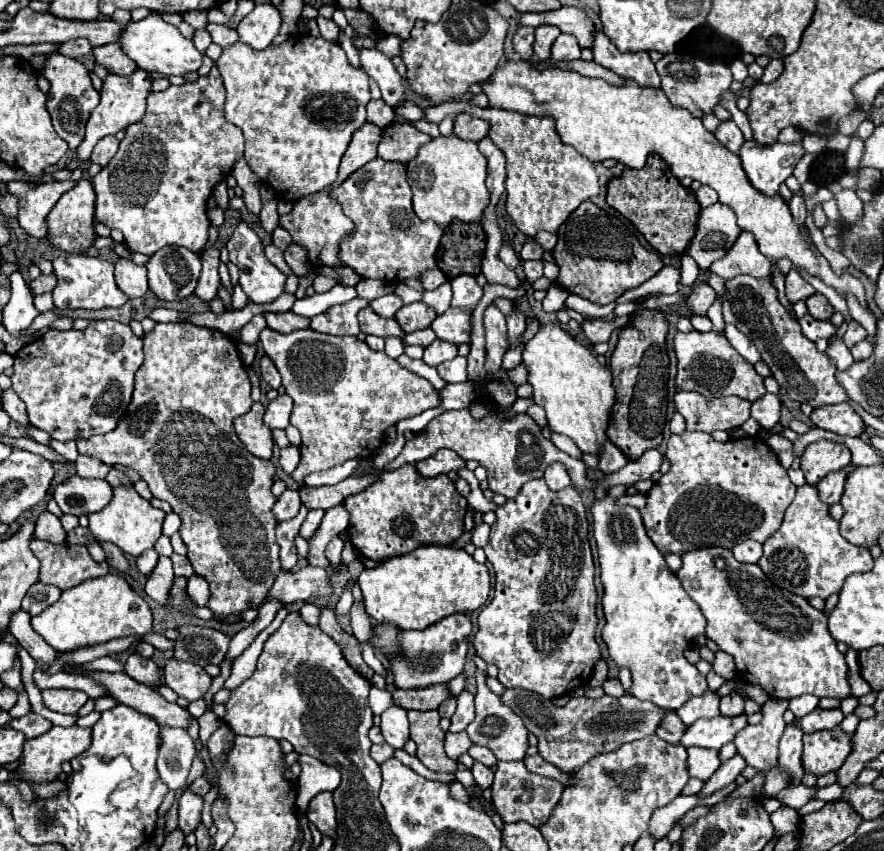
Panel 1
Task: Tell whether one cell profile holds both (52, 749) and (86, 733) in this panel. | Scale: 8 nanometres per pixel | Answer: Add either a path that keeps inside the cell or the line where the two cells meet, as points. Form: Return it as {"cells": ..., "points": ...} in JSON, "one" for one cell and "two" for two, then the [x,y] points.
{"cells":"one","points":[[64,750]]}

